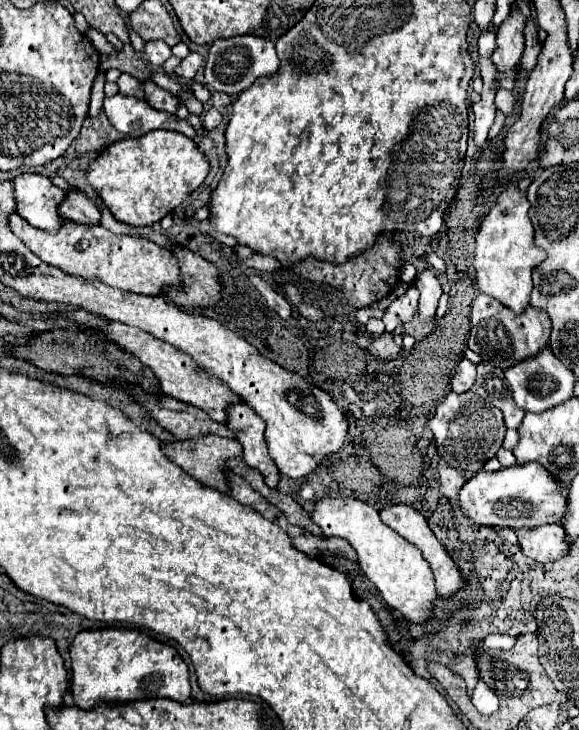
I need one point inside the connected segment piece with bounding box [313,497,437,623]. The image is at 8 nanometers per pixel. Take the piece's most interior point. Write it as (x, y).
(397, 568)

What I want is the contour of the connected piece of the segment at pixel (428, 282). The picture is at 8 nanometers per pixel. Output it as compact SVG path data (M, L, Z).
M423 269L417 273L415 277L415 287L419 289L419 317L423 321L431 319L435 315L435 309L437 309L437 303L439 303L439 297L441 297L441 283L439 279L435 277L433 269Z

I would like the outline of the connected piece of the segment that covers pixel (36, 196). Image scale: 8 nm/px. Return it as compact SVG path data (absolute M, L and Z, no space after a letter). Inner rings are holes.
M25 173L13 179L17 213L33 227L55 233L63 225L59 205L67 199L67 193L51 183L49 177L37 173Z

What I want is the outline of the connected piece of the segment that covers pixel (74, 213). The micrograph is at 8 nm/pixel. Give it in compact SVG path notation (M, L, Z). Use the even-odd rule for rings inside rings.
M69 191L69 199L67 203L63 203L63 213L67 219L81 225L99 225L101 219L97 205L91 203L89 197L79 191Z

